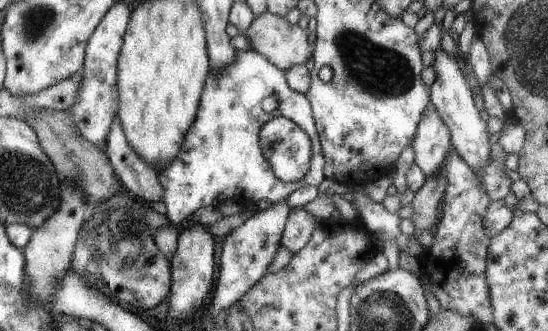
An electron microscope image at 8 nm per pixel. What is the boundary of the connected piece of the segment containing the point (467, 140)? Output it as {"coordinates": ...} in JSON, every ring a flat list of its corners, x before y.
{"coordinates":[[441,47,438,48,435,50,433,68,437,72,437,78,430,86,430,102,434,108,437,108,437,112,441,114,443,122,450,130,452,146,459,151,461,158,471,166,471,170,481,179,481,168,490,162,491,154,489,142,491,133,487,130,487,121,481,118,481,112,477,110,472,90,469,88,455,56]]}

